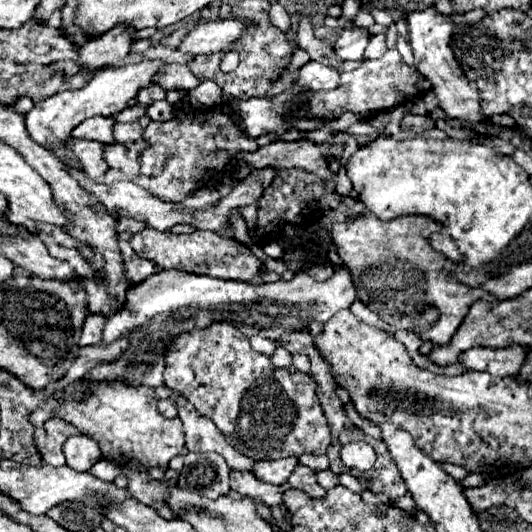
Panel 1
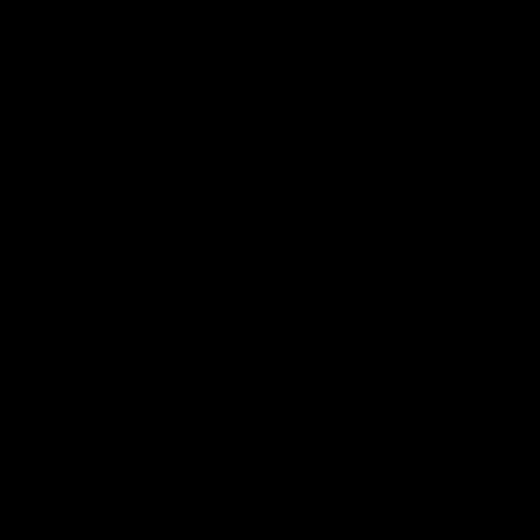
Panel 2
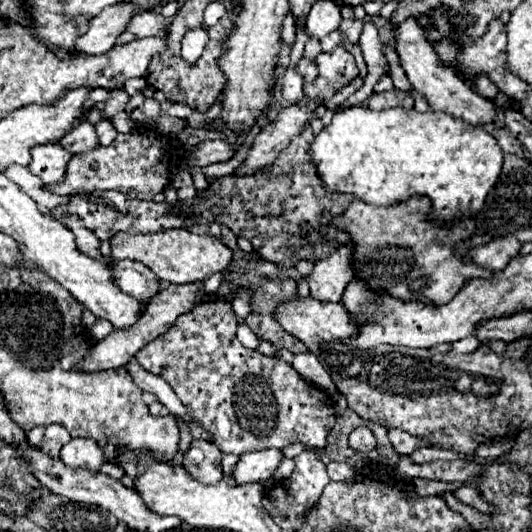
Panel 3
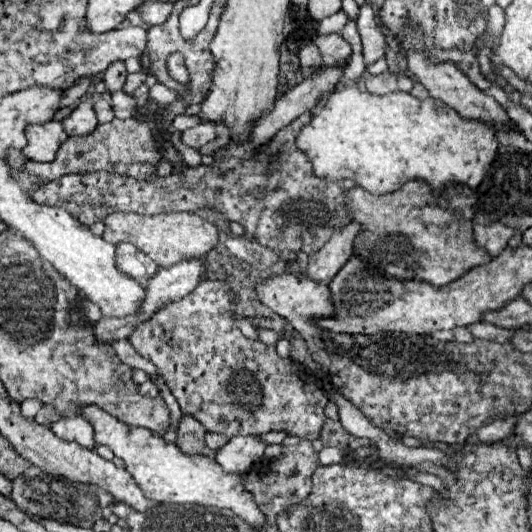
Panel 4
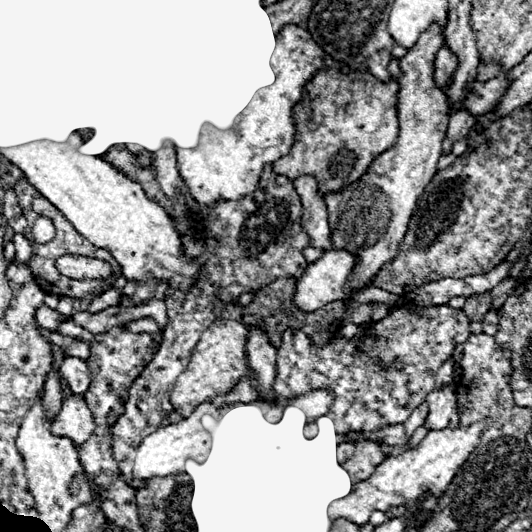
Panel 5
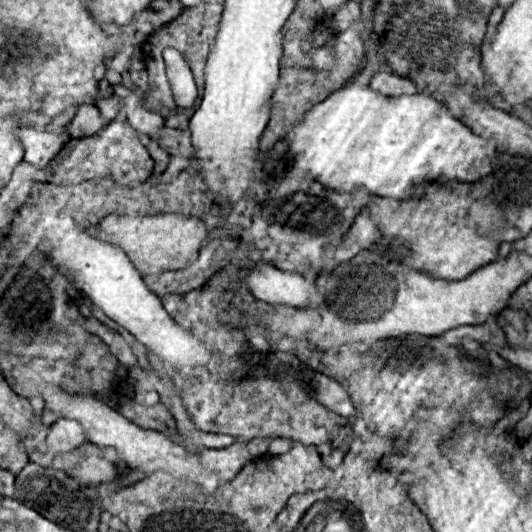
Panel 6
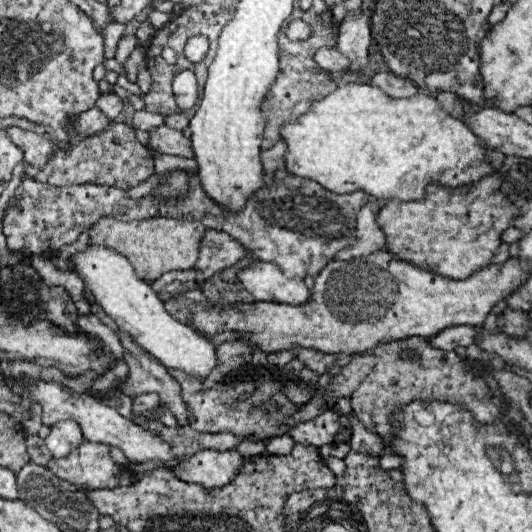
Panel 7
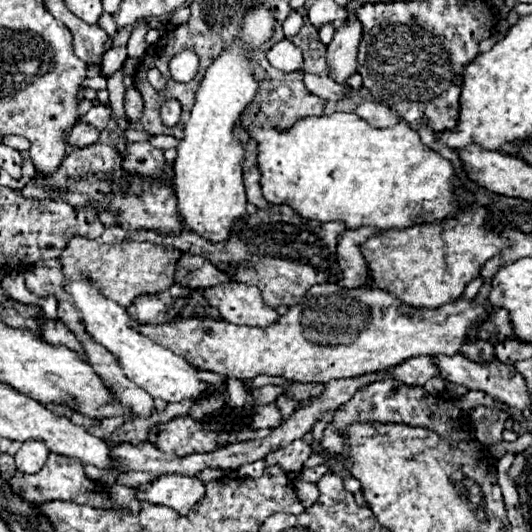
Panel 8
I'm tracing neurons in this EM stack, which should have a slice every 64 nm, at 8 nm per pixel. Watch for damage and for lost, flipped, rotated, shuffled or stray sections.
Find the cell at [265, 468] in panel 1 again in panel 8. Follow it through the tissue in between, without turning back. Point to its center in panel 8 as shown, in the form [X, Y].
[183, 493]

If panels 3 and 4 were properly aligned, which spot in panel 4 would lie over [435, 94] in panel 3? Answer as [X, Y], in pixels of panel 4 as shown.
[431, 80]

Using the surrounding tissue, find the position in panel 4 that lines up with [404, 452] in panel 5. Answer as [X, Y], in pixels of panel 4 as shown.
[177, 445]

